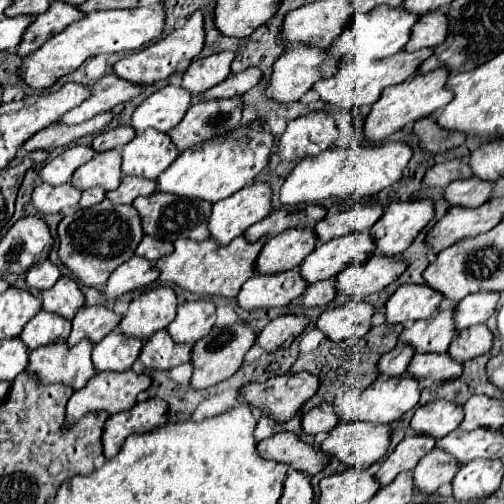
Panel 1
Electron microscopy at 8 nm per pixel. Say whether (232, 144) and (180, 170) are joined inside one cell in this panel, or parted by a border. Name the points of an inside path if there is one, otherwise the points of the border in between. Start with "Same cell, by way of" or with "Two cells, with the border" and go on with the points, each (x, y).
Same cell, by way of (225, 153), (216, 165), (181, 169)

